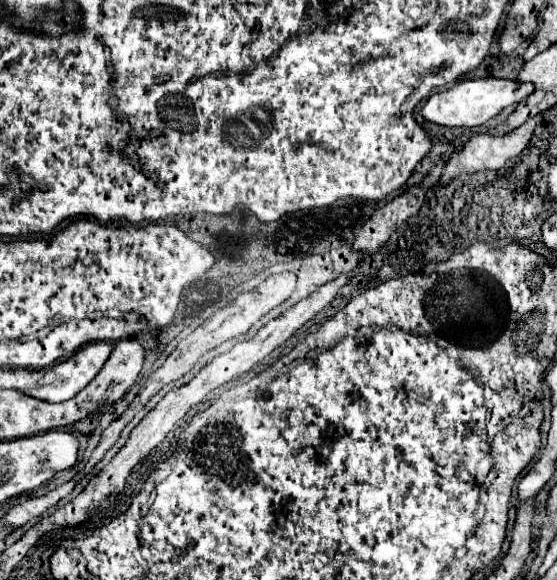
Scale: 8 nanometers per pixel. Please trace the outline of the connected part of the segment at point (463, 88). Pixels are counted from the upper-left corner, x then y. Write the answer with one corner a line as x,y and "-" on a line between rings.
496,77
468,79
468,81
456,83
446,91
432,93
422,109
422,115
426,121
432,121
444,127
480,127
492,117
496,117
502,109
520,103
532,91
534,91
532,83
518,83
512,79
496,79

